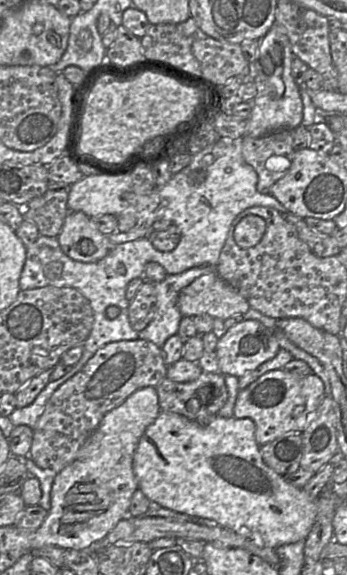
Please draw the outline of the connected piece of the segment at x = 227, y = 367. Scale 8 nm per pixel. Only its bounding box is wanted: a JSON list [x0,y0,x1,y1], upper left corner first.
[218,320,279,378]

